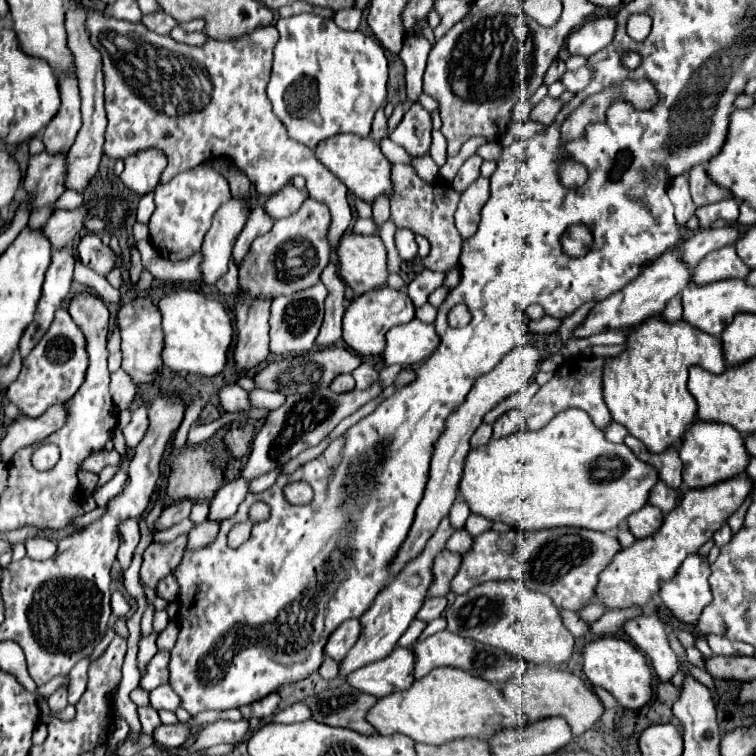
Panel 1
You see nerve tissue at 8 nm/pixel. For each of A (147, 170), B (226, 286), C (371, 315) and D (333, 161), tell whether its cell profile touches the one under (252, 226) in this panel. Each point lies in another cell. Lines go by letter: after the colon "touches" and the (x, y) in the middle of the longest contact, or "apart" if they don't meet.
A: apart
B: touches (234, 260)
C: apart
D: apart

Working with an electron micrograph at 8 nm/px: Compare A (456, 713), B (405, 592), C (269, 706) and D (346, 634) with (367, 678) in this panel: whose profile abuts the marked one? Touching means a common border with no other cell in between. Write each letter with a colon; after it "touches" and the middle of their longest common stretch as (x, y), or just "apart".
A: touches (397, 690)
B: touches (371, 662)
C: apart
D: apart

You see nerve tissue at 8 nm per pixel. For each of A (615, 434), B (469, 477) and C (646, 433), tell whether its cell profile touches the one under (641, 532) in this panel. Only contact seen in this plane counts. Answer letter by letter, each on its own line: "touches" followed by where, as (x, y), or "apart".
A: apart
B: touches (633, 512)
C: apart

